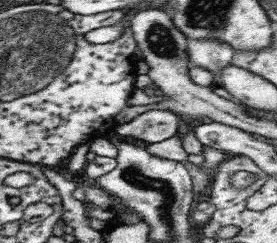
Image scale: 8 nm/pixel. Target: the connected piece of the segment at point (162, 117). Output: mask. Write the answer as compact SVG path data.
M148 110L128 122L115 124L114 132L131 140L141 140L155 144L175 135L179 128L179 118L169 110Z

